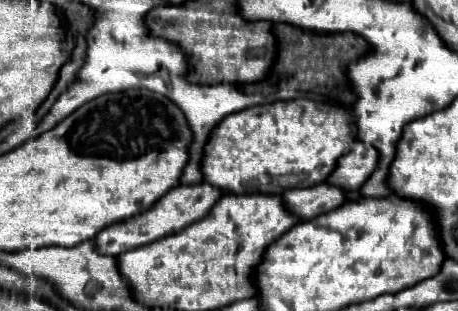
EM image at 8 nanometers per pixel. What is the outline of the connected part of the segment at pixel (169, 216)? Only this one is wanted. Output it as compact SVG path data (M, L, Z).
M193 184L193 186L177 186L171 192L167 192L161 200L157 200L157 204L153 208L149 208L147 212L141 212L121 224L113 224L109 228L105 228L105 232L95 236L95 248L101 254L107 256L117 256L123 254L127 250L133 250L137 246L155 242L163 236L175 234L183 228L187 228L189 224L201 220L207 216L207 212L211 210L211 206L223 196L225 192L221 192L221 188L213 188L211 184Z

